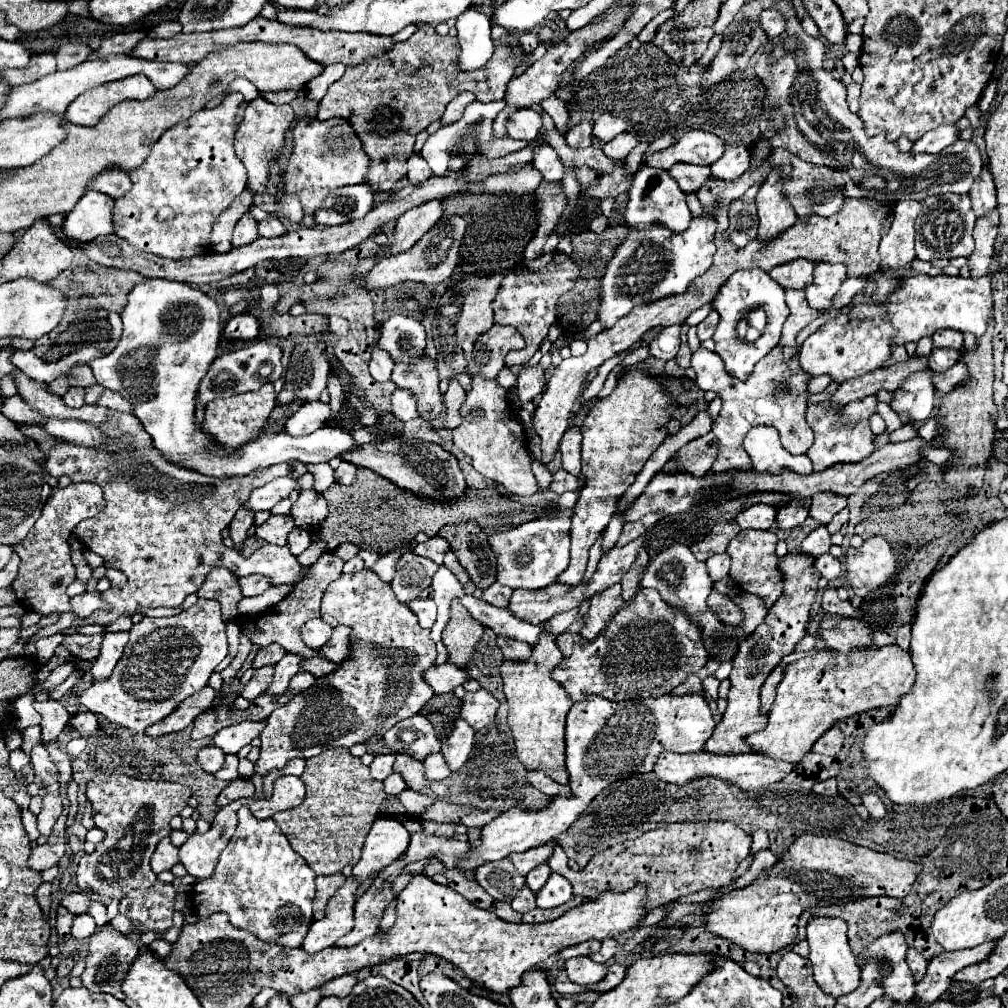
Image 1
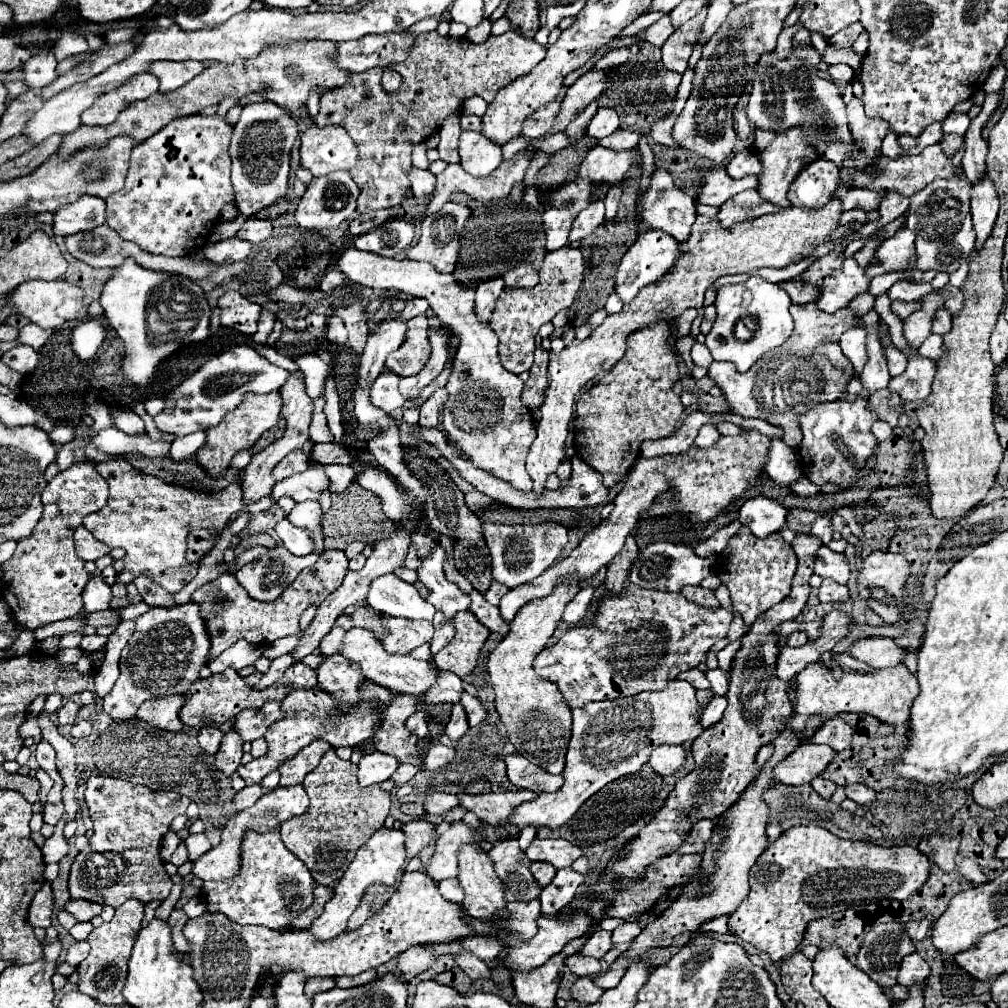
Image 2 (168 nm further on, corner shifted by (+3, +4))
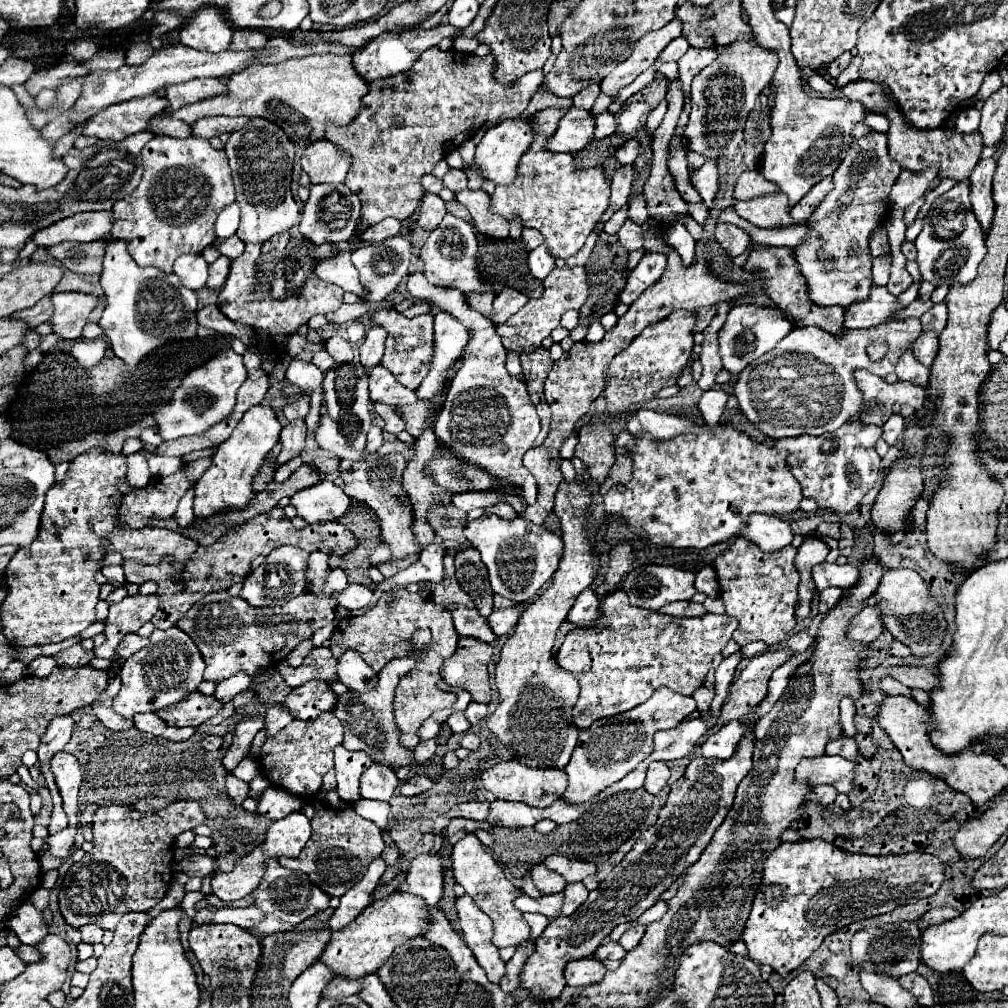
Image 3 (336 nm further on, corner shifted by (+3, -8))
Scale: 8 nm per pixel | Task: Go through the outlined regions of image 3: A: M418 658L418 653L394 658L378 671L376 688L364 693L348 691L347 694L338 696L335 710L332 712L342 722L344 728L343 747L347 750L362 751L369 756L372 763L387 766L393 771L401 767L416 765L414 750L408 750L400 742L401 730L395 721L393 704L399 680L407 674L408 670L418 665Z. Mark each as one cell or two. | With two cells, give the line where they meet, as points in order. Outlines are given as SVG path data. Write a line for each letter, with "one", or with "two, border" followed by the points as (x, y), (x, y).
A: one

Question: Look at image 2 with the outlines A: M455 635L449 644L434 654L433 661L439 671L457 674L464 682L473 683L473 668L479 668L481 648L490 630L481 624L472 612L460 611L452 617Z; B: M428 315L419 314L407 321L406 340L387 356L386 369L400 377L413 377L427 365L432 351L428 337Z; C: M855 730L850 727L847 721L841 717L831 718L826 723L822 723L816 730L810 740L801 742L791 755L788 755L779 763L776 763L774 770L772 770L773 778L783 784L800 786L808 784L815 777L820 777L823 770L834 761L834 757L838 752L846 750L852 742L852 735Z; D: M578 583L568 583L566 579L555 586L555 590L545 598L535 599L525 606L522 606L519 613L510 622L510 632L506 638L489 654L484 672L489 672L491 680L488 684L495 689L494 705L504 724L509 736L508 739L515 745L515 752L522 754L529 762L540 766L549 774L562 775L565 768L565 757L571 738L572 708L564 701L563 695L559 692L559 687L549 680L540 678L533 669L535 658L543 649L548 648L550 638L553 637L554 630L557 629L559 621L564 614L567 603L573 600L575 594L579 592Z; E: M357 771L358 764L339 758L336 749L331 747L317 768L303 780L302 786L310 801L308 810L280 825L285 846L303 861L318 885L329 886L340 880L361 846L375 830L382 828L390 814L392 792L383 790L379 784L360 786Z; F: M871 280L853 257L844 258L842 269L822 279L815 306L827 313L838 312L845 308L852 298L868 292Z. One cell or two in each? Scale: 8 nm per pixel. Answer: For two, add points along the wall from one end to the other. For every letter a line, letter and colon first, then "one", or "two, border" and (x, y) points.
A: one
B: one
C: two, border (809, 740), (818, 744), (829, 745), (837, 752)
D: one
E: one
F: one

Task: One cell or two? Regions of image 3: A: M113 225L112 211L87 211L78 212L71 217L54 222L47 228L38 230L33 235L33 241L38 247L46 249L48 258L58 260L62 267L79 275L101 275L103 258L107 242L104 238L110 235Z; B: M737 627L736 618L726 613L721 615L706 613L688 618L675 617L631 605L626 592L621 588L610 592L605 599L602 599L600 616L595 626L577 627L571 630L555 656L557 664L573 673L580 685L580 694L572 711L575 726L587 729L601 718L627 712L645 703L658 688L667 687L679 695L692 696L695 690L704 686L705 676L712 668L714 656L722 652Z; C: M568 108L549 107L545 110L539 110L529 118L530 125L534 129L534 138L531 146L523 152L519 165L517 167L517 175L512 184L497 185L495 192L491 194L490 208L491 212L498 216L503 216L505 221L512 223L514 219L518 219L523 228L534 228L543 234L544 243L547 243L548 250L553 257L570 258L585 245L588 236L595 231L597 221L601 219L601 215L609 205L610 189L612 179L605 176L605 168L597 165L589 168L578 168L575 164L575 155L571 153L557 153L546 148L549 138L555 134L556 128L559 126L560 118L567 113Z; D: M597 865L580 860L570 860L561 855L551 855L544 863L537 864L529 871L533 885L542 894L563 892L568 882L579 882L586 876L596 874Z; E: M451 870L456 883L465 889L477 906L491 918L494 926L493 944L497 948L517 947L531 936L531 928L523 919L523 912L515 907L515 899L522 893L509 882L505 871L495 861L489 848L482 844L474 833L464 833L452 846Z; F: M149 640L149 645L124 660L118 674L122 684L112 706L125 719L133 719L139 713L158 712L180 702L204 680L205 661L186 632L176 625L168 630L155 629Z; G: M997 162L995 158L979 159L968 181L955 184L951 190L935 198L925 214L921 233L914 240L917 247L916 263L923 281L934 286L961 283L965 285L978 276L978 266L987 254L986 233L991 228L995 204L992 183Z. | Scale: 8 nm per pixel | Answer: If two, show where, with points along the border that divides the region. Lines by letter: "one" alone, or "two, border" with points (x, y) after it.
A: two, border (103, 239), (91, 241), (65, 240), (45, 248)
B: one
C: one
D: two, border (543, 864), (553, 869), (567, 882)
E: one
F: one
G: two, border (968, 181), (972, 212), (985, 233)

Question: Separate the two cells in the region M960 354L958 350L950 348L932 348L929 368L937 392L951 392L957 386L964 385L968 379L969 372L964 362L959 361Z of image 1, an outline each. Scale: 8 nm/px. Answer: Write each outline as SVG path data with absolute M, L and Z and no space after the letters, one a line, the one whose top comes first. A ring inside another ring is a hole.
M933 347L929 356L929 368L934 372L944 372L959 362L960 354L958 350Z
M959 361L944 372L931 372L934 389L937 392L948 393L957 386L964 385L968 379L968 369L964 362Z

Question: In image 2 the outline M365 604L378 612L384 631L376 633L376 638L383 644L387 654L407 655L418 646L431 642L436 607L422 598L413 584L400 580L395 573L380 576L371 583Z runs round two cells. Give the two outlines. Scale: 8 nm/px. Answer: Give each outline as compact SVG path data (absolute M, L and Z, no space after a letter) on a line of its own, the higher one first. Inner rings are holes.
M395 573L371 583L365 604L377 612L405 619L433 621L436 614L436 607L422 598L413 584L400 580Z
M378 612L384 631L376 633L390 655L407 655L422 644L430 643L434 626L430 620L405 619Z

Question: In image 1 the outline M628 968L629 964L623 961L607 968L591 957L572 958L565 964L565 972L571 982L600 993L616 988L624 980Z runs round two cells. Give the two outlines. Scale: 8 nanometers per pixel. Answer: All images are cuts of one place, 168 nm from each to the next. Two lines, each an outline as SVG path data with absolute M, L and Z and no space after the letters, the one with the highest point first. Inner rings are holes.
M579 957L567 960L565 972L571 982L582 986L591 986L604 979L607 966L599 964L591 957Z
M623 961L612 964L612 966L607 968L606 976L604 976L604 979L599 980L599 982L596 982L594 985L587 986L588 990L606 993L608 990L616 988L616 986L618 986L618 984L624 980L628 968L629 964Z

